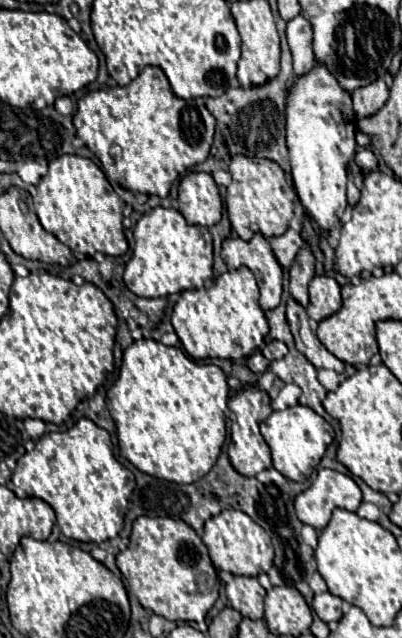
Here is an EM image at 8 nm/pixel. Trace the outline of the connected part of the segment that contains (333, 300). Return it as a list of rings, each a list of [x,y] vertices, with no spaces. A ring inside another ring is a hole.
[[[315,276],[309,284],[309,308],[311,320],[321,322],[341,310],[341,286],[331,276]]]

